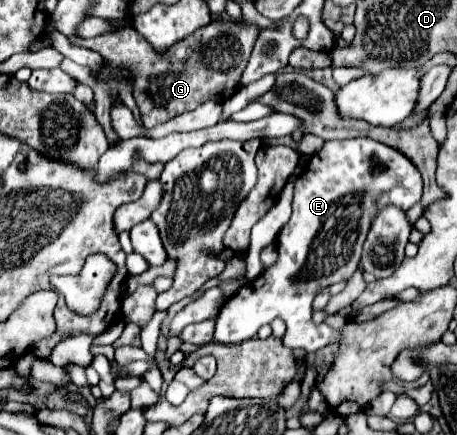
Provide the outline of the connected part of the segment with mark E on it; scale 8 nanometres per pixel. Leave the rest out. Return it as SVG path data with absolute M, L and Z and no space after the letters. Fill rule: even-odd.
M369 137L327 141L323 149L315 153L311 161L307 161L305 171L297 179L295 197L293 197L293 215L277 237L277 249L279 249L277 263L265 269L255 281L239 289L237 295L229 297L229 301L223 305L215 321L215 341L233 345L245 339L253 339L261 325L271 323L275 317L281 317L287 323L287 333L283 335L283 343L291 349L305 349L307 353L313 353L325 345L341 343L341 331L331 328L326 323L315 324L311 321L311 303L315 295L337 281L343 279L347 281L357 271L363 241L369 233L371 221L379 211L379 207L395 205L407 211L411 205L415 205L421 199L421 189L423 189L423 181L421 175L417 173L417 167L409 161L409 157L405 157L397 149L373 141Z

